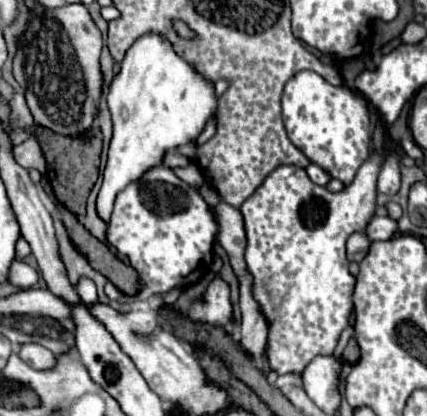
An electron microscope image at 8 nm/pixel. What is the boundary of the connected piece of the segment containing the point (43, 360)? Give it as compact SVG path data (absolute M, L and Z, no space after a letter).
M38 343L20 345L18 357L22 361L26 361L30 367L36 367L36 369L48 369L54 363L54 353L48 351L46 347L40 347Z

